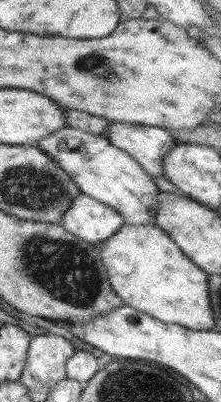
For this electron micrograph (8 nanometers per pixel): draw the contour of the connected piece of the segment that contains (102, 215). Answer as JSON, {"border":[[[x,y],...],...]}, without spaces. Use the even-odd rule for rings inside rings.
{"border":[[[83,192],[73,200],[61,222],[65,229],[95,245],[108,240],[126,223],[113,206]]]}

